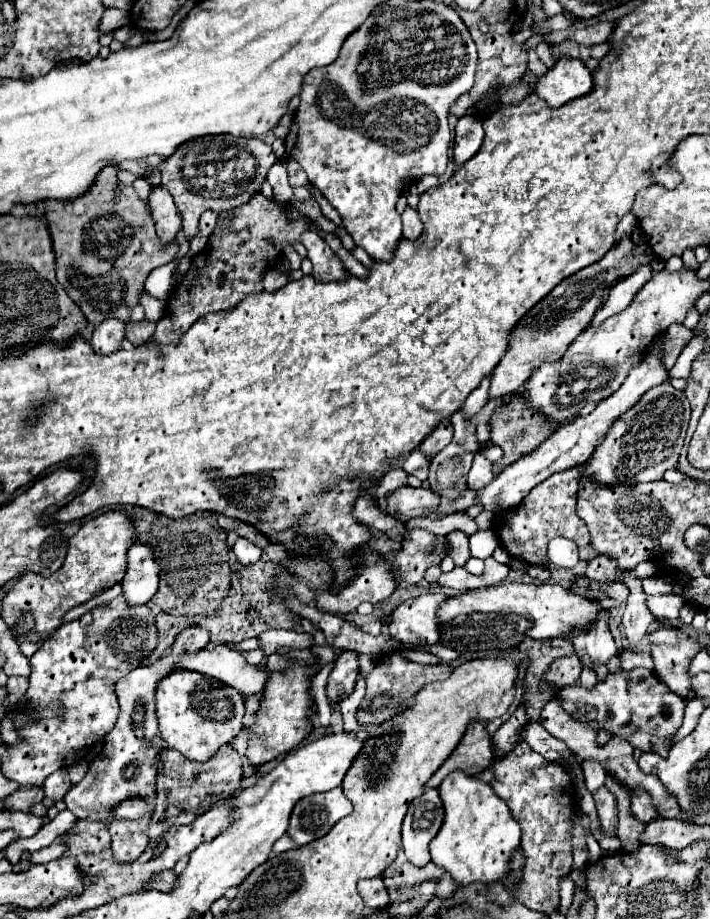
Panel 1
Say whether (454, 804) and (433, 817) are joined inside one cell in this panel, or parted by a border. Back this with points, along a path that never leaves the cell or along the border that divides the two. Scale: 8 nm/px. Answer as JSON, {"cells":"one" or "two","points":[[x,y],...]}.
{"cells":"two","points":[[431,862],[430,844],[438,835],[445,818],[445,808],[438,789]]}

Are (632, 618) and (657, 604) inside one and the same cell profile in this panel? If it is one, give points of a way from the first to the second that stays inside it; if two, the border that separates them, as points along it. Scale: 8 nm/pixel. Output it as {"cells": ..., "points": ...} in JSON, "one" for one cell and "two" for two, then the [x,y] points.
{"cells":"two","points":[[648,596],[645,599],[645,605],[647,605],[647,609],[649,609],[649,611],[653,614],[653,617],[657,620],[657,622]]}

